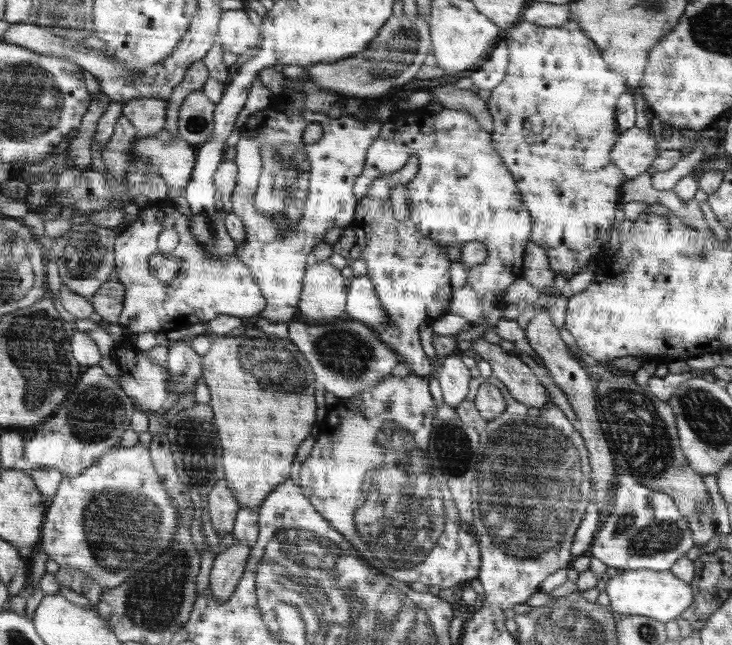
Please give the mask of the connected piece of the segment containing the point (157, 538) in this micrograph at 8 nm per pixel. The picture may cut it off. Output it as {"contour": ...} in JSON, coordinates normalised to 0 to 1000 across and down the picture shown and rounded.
{"contour":[[[190,687],[176,695],[156,693],[130,722],[104,740],[87,740],[82,755],[77,774],[67,783],[57,847],[83,879],[112,885],[141,913],[158,912],[172,902],[172,896],[199,882],[232,850],[243,819],[245,788],[236,781],[212,733],[202,691]]]}

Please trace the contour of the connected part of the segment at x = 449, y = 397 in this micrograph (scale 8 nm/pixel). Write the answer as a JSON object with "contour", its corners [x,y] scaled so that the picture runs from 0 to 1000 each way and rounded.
{"contour":[[[615,550],[604,561],[597,588],[602,598],[607,626],[622,633],[641,609],[641,592],[645,583],[627,552]]]}

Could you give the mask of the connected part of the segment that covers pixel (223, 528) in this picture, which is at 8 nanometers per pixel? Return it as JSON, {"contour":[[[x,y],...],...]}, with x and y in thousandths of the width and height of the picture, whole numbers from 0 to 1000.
{"contour":[[[309,743],[298,744],[284,767],[290,817],[301,837],[303,828],[317,826],[329,791]]]}

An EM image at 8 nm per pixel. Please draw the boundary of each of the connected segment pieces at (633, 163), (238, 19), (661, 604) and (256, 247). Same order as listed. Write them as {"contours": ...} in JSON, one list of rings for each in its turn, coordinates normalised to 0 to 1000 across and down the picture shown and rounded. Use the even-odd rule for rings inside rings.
{"contours":[[[[869,195],[850,203],[833,245],[847,257],[855,279],[874,274],[900,242],[892,205]]],[[[311,16],[302,23],[296,64],[306,79],[329,85],[352,68],[354,50],[333,16]]],[[[848,885],[839,896],[832,896],[827,916],[832,924],[836,946],[850,953],[877,953],[899,960],[902,964],[926,958],[947,936],[947,910],[915,885]]],[[[374,149],[373,158],[328,189],[328,216],[321,225],[324,285],[316,304],[317,330],[322,332],[336,357],[336,374],[325,378],[322,397],[340,414],[350,440],[362,457],[363,478],[350,487],[372,501],[396,501],[406,495],[417,422],[429,409],[429,381],[459,352],[478,350],[488,326],[484,282],[497,267],[505,226],[519,211],[523,191],[492,189],[480,177],[451,184],[439,174],[418,171],[393,158],[391,149]],[[421,192],[437,192],[441,208],[428,223],[415,222],[413,208]]]]}

